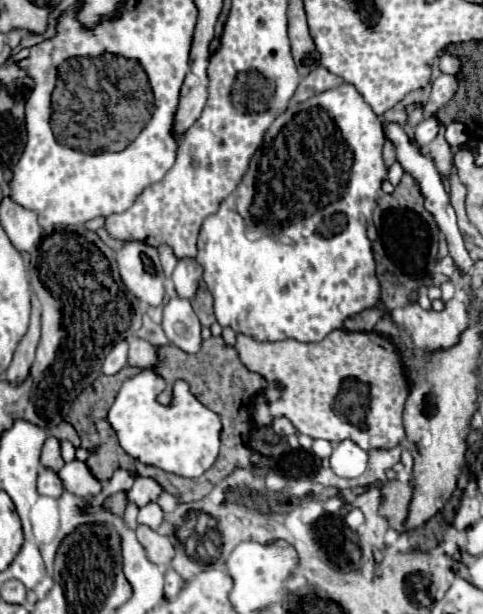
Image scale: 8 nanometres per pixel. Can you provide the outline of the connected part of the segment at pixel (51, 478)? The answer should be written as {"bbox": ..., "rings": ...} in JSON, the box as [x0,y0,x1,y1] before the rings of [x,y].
{"bbox":[38,469,64,499],"rings":[[[50,469],[40,471],[40,475],[38,475],[38,493],[54,497],[54,499],[58,499],[64,493],[64,487],[62,487],[62,483],[60,483],[60,479],[54,471],[50,471]]]}

